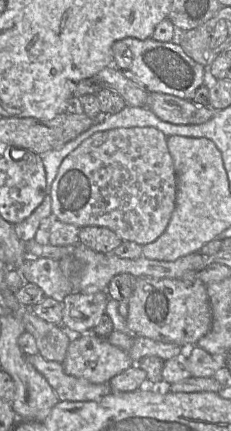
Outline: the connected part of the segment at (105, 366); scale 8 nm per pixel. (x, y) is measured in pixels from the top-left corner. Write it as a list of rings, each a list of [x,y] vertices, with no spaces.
[[[84,333],[71,338],[62,366],[68,375],[83,378],[91,383],[103,384],[109,383],[111,378],[134,364],[126,351],[112,345],[106,337]]]

